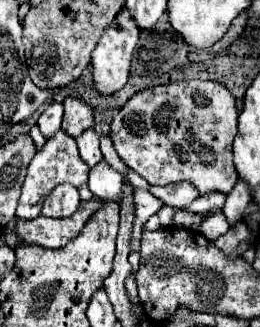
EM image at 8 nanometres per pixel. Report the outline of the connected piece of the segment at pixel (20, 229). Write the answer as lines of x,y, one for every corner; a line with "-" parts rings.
98,199
82,203
72,217
66,219
44,219
42,215
32,221
16,221
16,235
20,241
30,245
40,245
46,249
60,249
70,239
74,239
90,215
100,207

